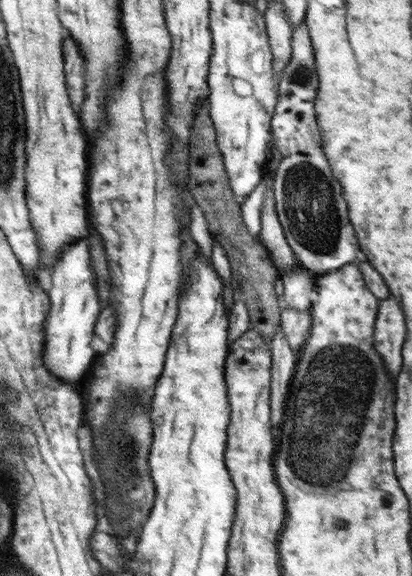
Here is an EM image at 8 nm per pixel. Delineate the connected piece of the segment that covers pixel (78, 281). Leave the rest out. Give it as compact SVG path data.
M82 236L63 251L60 260L54 264L54 273L51 275L49 320L45 322L45 365L49 367L51 374L67 384L79 382L87 374L95 358L91 340L101 306L97 286L94 286L96 280L90 267L91 257L93 252L90 240L88 236Z

